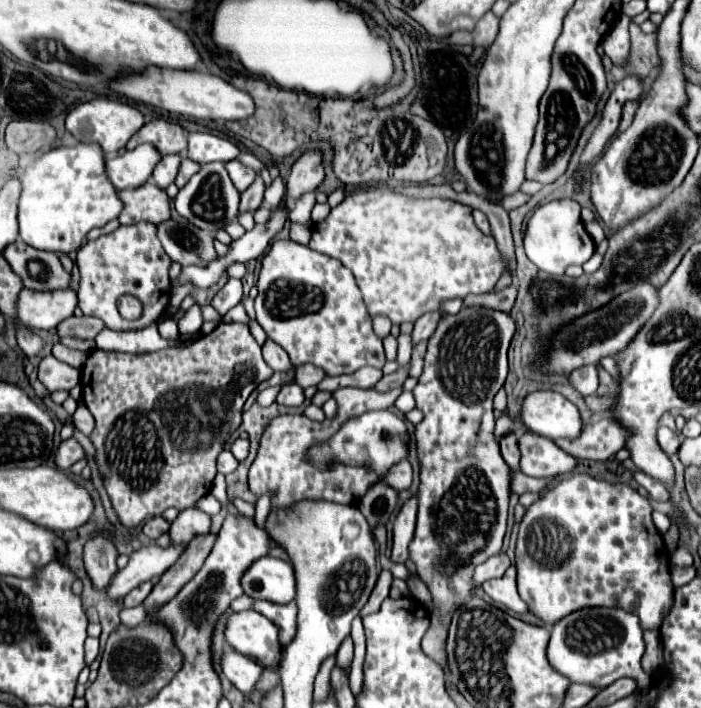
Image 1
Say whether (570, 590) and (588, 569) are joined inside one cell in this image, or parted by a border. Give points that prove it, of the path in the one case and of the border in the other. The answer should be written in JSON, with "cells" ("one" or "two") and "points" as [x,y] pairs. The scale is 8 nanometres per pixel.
{"cells":"one","points":[[579,580]]}

